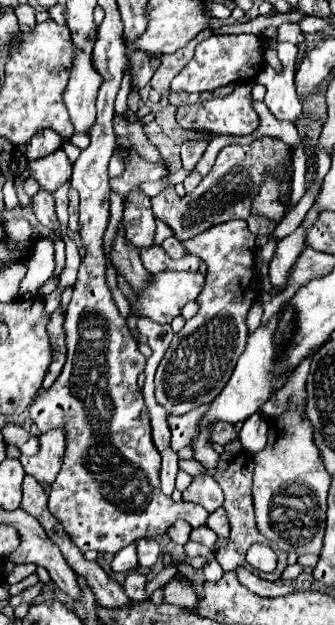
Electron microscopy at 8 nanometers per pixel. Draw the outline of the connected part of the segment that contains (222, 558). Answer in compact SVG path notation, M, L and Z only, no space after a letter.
M241 452L241 454L237 454L237 456L229 462L229 466L227 466L225 470L217 470L217 472L213 474L215 482L221 486L221 490L223 490L223 494L225 494L223 508L225 508L225 512L227 512L227 518L229 518L229 524L231 524L229 544L227 544L225 548L217 550L215 558L217 558L217 562L221 564L221 568L223 568L225 572L227 572L227 570L235 570L237 566L245 566L247 570L259 572L259 576L263 576L265 580L279 580L279 578L281 578L281 572L283 572L285 566L287 566L287 554L285 554L285 552L275 550L275 554L277 554L277 568L275 568L273 572L269 572L269 574L265 574L265 572L253 568L253 566L245 560L245 552L249 550L251 544L255 544L255 542L267 544L267 538L265 538L263 534L259 534L259 530L257 530L257 526L255 526L255 516L253 516L253 500L251 500L251 476L253 476L253 466L255 466L255 464L253 464L251 454L249 454L249 452Z

